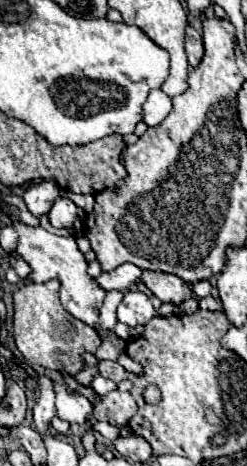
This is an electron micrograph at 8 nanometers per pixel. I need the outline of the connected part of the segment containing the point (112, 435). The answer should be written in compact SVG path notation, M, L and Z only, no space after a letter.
M95 421L93 423L93 429L97 431L97 433L101 433L105 439L109 439L109 441L115 441L117 437L119 437L119 427L117 425L111 425L111 423L99 423L99 421Z

